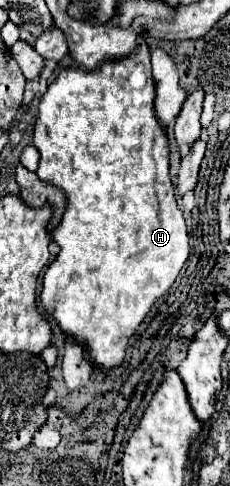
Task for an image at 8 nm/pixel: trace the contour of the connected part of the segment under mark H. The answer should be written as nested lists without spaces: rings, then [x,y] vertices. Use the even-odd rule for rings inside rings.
[[[141,48],[141,52],[135,52],[127,58],[121,60],[107,60],[95,70],[81,70],[77,66],[65,68],[59,72],[59,76],[49,84],[47,92],[39,100],[39,114],[35,120],[35,130],[33,130],[33,146],[39,150],[41,160],[37,168],[37,176],[43,182],[59,186],[67,194],[67,210],[63,214],[61,224],[53,230],[53,240],[59,244],[59,254],[55,260],[49,264],[45,276],[43,276],[43,292],[41,292],[41,304],[43,308],[55,318],[59,328],[73,338],[77,338],[81,344],[85,344],[91,350],[91,358],[99,368],[111,370],[121,366],[125,358],[125,350],[129,344],[129,338],[135,334],[147,312],[151,310],[153,302],[161,298],[175,282],[179,270],[183,268],[187,256],[189,256],[189,238],[187,238],[187,228],[185,228],[185,218],[183,212],[177,206],[175,200],[175,188],[169,176],[169,140],[165,134],[165,126],[159,122],[155,114],[155,82],[151,76],[151,56],[147,48]]]

